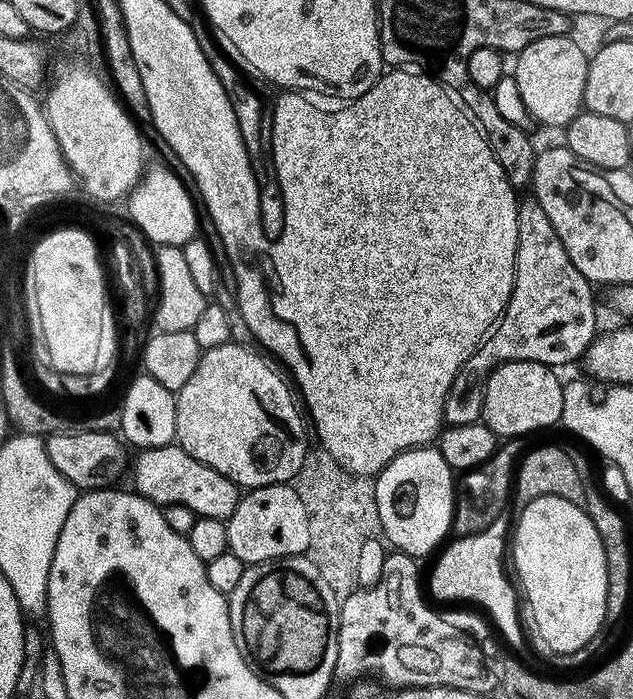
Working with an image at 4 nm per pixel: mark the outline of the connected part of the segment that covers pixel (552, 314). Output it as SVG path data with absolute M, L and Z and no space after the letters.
M534 198L518 204L518 250L514 262L514 286L494 331L458 370L444 401L444 423L454 426L481 423L484 387L488 375L506 362L538 362L549 366L572 364L583 357L598 335L593 285L578 274L570 254L562 246L546 210Z

